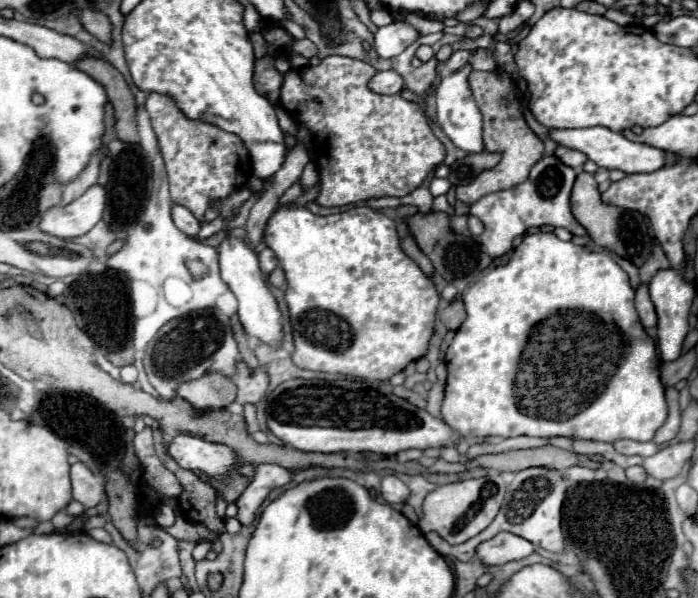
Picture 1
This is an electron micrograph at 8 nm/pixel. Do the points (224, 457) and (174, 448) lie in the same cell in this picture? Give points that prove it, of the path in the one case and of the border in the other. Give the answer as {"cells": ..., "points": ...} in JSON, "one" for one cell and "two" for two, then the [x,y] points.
{"cells":"one","points":[[211,459]]}

